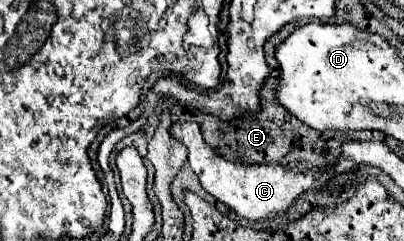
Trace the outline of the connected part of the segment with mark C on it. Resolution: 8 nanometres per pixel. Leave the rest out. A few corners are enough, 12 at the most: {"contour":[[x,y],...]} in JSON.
{"contour":[[173,124],[201,186],[247,220],[287,214],[315,172],[237,164]]}

